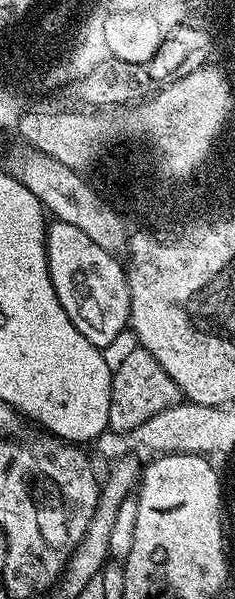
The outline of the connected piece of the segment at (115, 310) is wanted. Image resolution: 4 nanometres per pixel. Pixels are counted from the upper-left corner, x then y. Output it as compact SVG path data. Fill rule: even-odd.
M57 219L49 222L46 231L46 258L56 299L60 299L60 307L64 307L76 331L93 345L112 343L128 327L130 319L130 288L123 262L121 265L119 258L104 251L104 247L96 247L80 227Z

